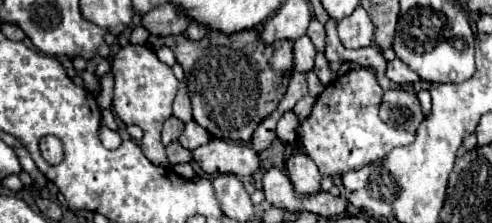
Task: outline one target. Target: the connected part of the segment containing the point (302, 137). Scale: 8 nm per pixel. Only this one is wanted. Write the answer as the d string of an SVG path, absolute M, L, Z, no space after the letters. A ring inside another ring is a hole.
M354 68L330 82L316 98L310 116L300 120L296 134L300 150L314 160L322 176L342 176L344 172L382 160L396 146L414 142L414 134L390 128L380 120L378 110L382 96L384 90L376 82L374 70Z

